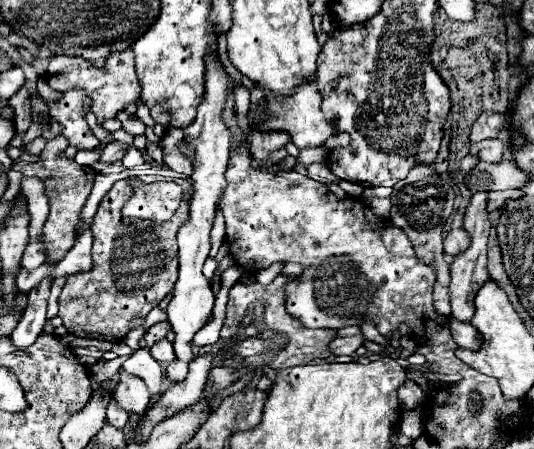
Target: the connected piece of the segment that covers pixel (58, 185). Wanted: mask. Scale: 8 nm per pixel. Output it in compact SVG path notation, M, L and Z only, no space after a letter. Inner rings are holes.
M61 134L47 142L38 162L32 162L32 164L18 162L16 164L16 170L22 172L22 176L36 176L44 182L44 192L46 192L48 202L50 202L50 214L44 222L40 240L44 244L48 264L56 264L72 248L74 236L76 236L76 226L80 220L80 210L90 196L92 180L96 174L90 166L78 166L74 160L68 160L63 155L68 146L68 140Z

